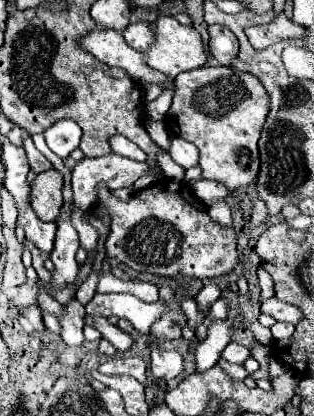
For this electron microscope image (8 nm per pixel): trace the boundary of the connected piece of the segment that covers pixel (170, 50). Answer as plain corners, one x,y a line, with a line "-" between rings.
159,16
155,22
157,40
147,52
147,64
175,80
179,72
203,68
209,62
207,48
195,28
181,26
173,16

